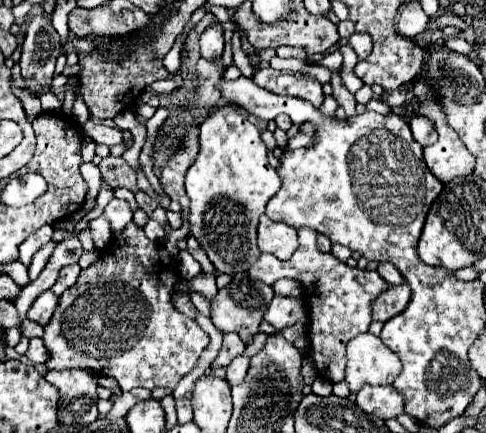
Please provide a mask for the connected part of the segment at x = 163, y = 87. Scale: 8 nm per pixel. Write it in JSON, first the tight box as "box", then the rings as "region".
{"box":[151,74,182,93],"region":[[[178,74],[174,76],[174,78],[166,79],[166,80],[158,80],[151,84],[151,88],[159,93],[171,93],[174,90],[177,90],[182,85],[182,77]]]}

